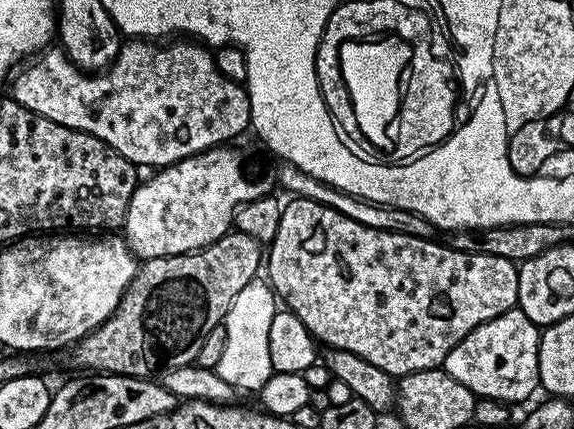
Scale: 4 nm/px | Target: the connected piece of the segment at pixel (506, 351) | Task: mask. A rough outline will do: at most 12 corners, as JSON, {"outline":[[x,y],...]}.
{"outline":[[517,309],[472,329],[444,370],[478,399],[540,387],[540,328]]}

